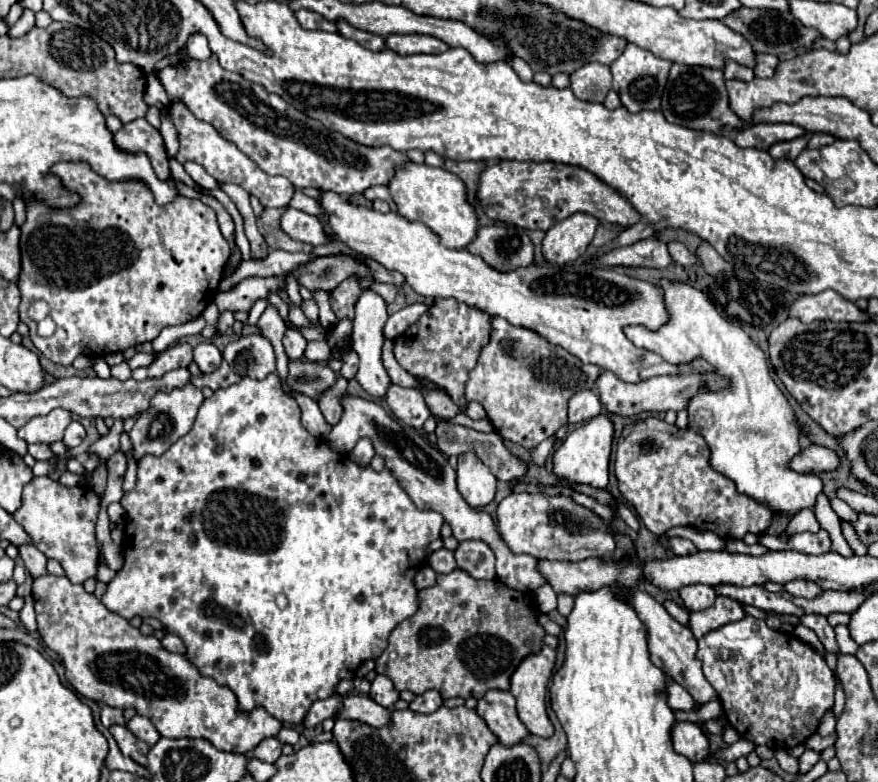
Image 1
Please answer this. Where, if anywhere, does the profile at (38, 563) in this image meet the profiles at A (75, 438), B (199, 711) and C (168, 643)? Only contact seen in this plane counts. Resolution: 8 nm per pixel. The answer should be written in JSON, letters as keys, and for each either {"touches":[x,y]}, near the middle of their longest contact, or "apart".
{"A":"apart","B":{"touches":[39,577]},"C":"apart"}

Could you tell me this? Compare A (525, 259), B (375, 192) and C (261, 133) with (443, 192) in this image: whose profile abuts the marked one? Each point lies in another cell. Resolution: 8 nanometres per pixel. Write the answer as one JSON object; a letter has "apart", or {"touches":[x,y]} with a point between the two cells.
{"A":{"touches":[473,238]},"B":{"touches":[391,197]},"C":{"touches":[393,170]}}

